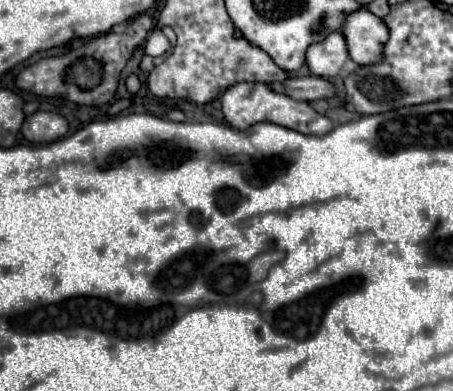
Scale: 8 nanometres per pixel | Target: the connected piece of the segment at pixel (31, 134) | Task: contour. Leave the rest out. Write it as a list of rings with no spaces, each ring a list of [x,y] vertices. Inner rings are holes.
[[[39,111],[25,119],[21,133],[31,143],[53,143],[67,133],[67,121],[57,113]]]

